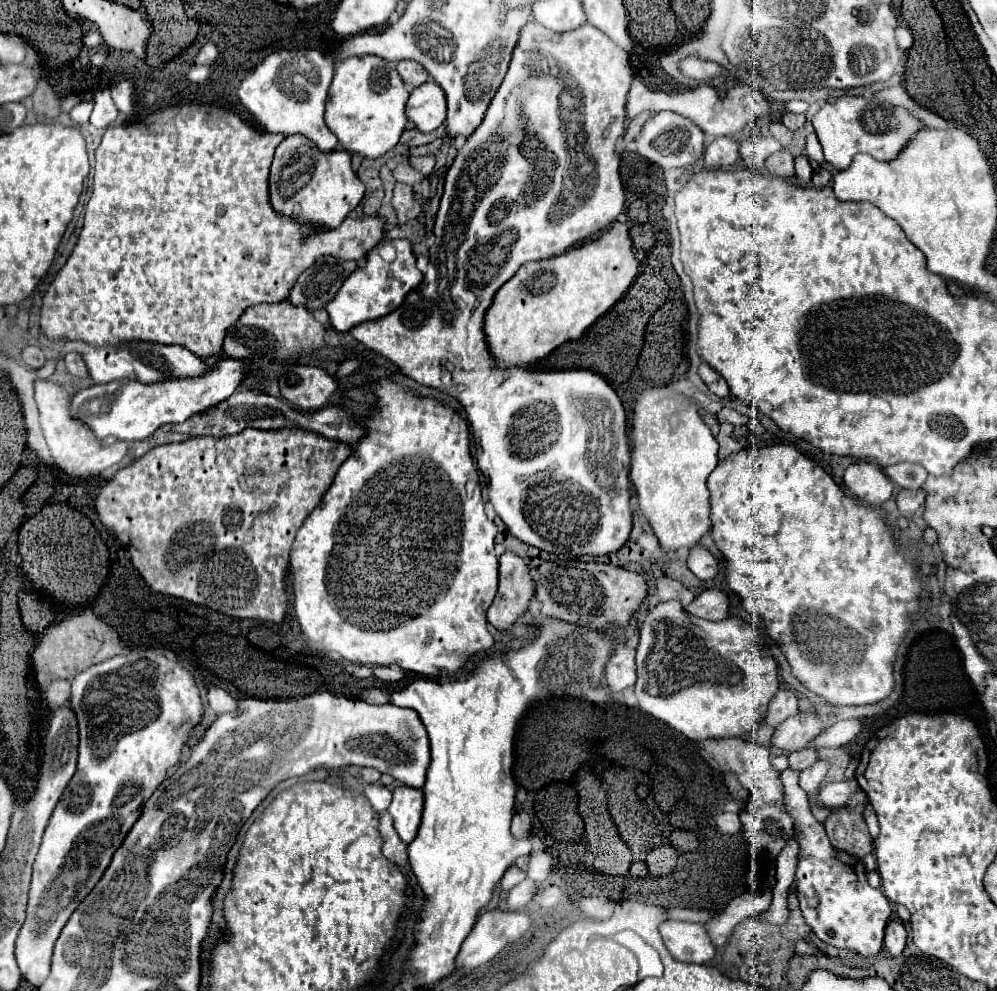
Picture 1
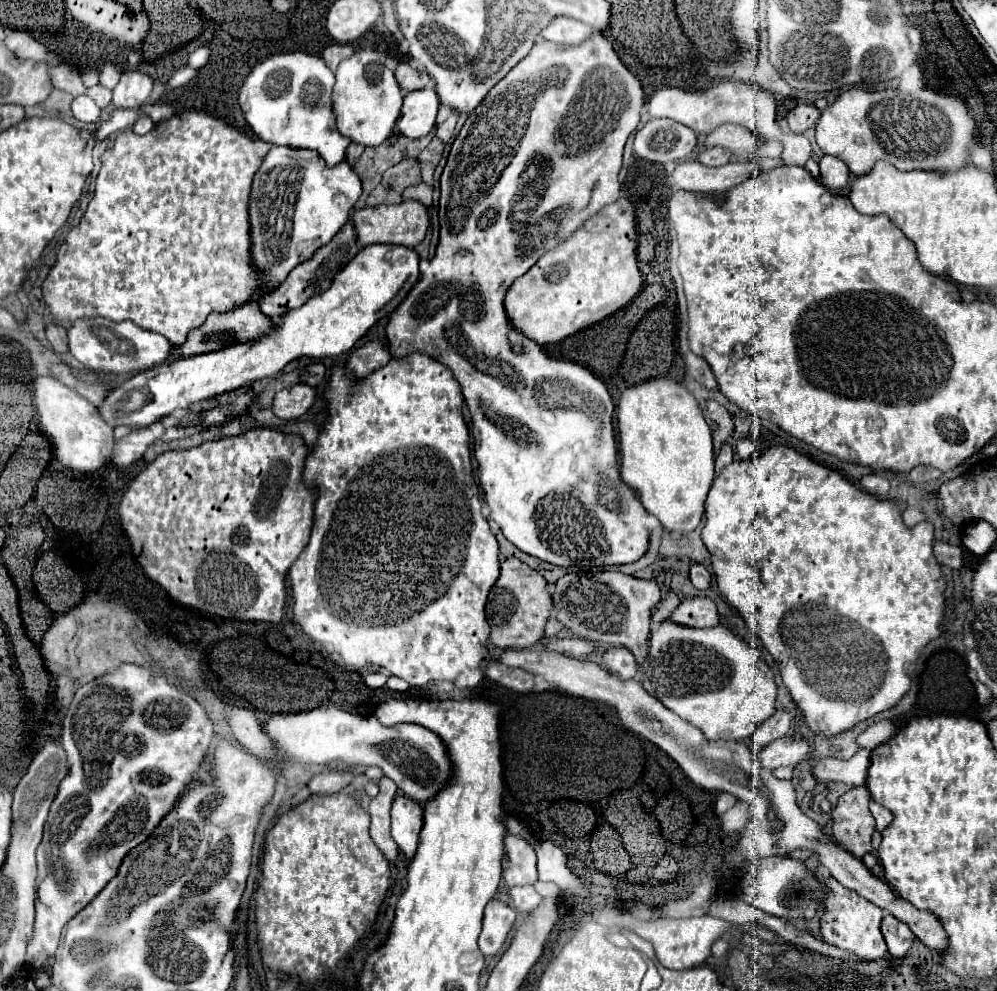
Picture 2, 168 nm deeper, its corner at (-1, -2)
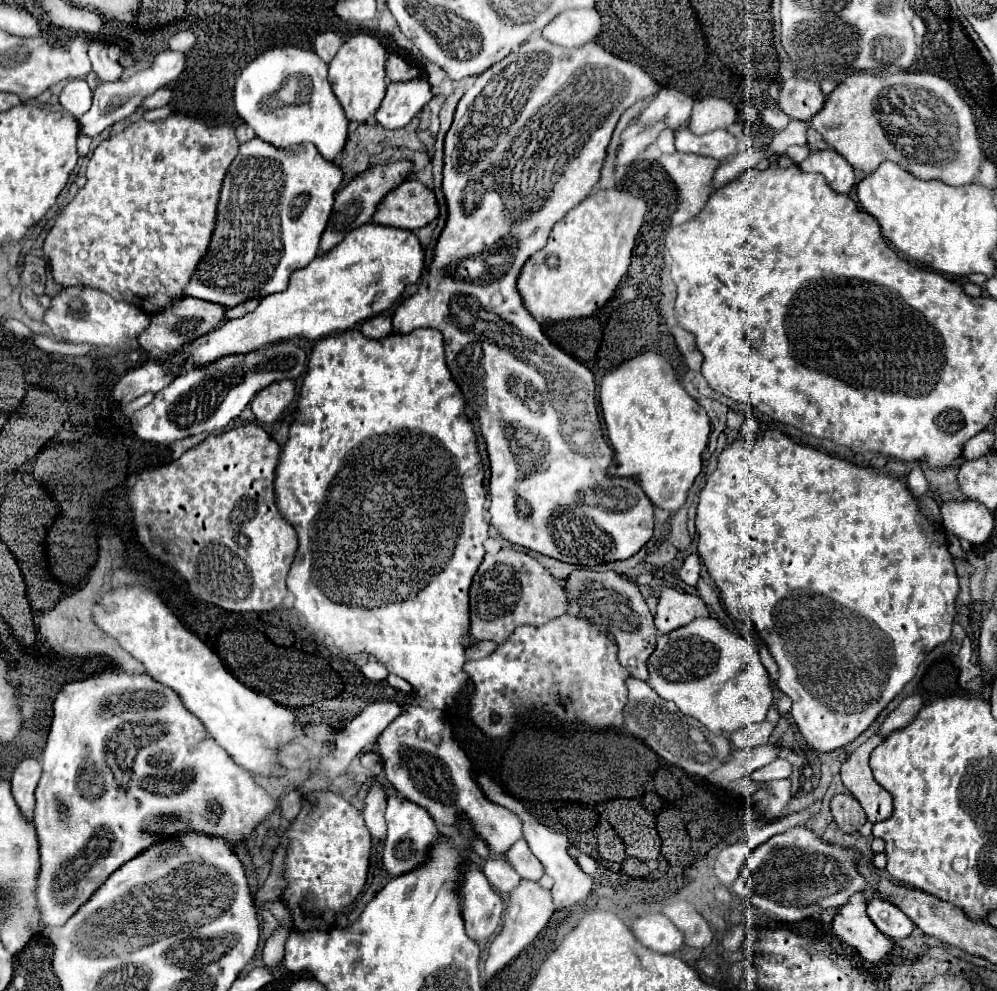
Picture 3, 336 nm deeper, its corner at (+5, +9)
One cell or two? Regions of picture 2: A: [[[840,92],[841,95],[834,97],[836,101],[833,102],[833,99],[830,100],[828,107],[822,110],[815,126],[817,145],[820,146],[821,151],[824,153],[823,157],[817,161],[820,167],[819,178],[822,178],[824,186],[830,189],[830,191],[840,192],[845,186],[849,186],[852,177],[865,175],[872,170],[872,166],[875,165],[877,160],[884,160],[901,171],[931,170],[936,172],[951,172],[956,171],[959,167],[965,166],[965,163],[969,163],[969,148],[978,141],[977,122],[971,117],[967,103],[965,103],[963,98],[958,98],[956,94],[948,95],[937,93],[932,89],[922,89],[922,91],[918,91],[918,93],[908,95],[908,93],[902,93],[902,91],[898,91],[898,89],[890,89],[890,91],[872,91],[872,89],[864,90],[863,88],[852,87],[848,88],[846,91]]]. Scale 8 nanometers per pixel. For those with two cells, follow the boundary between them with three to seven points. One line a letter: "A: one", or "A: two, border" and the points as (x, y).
A: two, border (824, 154), (839, 158), (852, 176)

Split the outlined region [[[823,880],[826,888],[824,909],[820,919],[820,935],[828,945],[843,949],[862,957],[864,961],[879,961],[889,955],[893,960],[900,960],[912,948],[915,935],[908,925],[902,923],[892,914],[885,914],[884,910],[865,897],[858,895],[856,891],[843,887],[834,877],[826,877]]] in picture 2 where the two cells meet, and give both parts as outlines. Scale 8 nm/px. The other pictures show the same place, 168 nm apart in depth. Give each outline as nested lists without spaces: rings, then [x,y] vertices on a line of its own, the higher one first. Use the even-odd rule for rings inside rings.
[[[834,877],[823,880],[826,888],[824,909],[820,919],[820,935],[828,945],[843,949],[862,957],[864,961],[879,961],[887,956],[887,945],[881,933],[881,921],[885,916],[882,908],[877,907],[856,891],[843,887]]]
[[[885,914],[881,921],[881,933],[887,945],[887,954],[893,960],[900,960],[912,948],[915,935],[910,931],[908,925],[902,923],[892,914]]]

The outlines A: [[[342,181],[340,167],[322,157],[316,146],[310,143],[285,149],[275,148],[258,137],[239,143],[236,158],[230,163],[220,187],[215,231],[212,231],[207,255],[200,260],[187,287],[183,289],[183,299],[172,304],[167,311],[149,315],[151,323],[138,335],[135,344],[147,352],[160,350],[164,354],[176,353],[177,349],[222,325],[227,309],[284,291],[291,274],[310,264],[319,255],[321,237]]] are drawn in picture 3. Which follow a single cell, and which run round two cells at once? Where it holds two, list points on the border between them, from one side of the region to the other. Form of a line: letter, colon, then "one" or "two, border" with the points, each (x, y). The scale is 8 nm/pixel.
A: two, border (183, 297), (191, 296), (205, 299), (209, 302), (219, 303), (226, 309)

